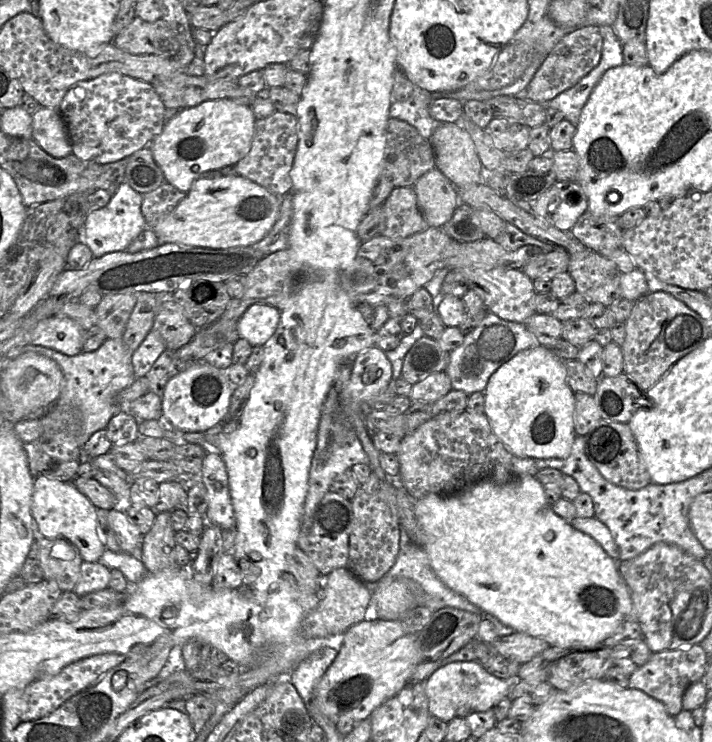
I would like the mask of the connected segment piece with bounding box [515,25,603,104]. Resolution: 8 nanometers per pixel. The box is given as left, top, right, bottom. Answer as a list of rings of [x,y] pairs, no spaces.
[[[595,25],[573,28],[548,54],[527,88],[515,97],[546,104],[560,93],[576,85],[599,63],[603,48],[600,28]]]

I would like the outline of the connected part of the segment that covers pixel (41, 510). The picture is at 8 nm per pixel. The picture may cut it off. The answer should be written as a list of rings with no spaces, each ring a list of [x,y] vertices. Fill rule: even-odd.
[[[38,475],[34,480],[31,512],[38,531],[46,539],[69,541],[85,562],[99,562],[106,547],[98,529],[97,508],[73,483]]]

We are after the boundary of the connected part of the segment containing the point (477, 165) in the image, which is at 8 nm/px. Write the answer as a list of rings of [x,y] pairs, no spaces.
[[[442,123],[433,133],[431,142],[436,168],[456,188],[483,183],[486,169],[466,130],[456,123]]]

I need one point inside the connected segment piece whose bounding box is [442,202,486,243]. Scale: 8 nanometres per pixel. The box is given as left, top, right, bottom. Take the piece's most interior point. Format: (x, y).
(460, 227)

